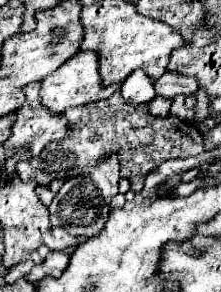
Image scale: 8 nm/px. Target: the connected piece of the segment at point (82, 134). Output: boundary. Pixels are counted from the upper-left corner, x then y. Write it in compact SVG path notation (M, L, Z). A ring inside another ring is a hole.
M116 91L110 99L104 101L94 101L94 103L86 103L74 109L68 109L62 113L64 117L68 117L70 121L70 129L68 135L58 141L58 143L50 143L42 149L42 153L34 159L22 161L16 165L16 173L22 181L38 181L38 195L42 197L42 203L50 205L52 199L56 197L58 189L62 187L62 183L74 175L80 175L82 169L86 167L94 167L100 159L108 157L110 153L116 153L120 157L120 175L124 179L130 181L130 189L134 193L138 193L144 185L144 179L148 173L152 173L156 169L156 165L160 165L166 159L172 157L192 157L198 151L204 151L204 143L202 143L202 133L198 131L198 127L194 127L188 121L178 119L176 115L168 115L168 117L154 117L148 111L148 105L130 105L122 99L122 95Z

